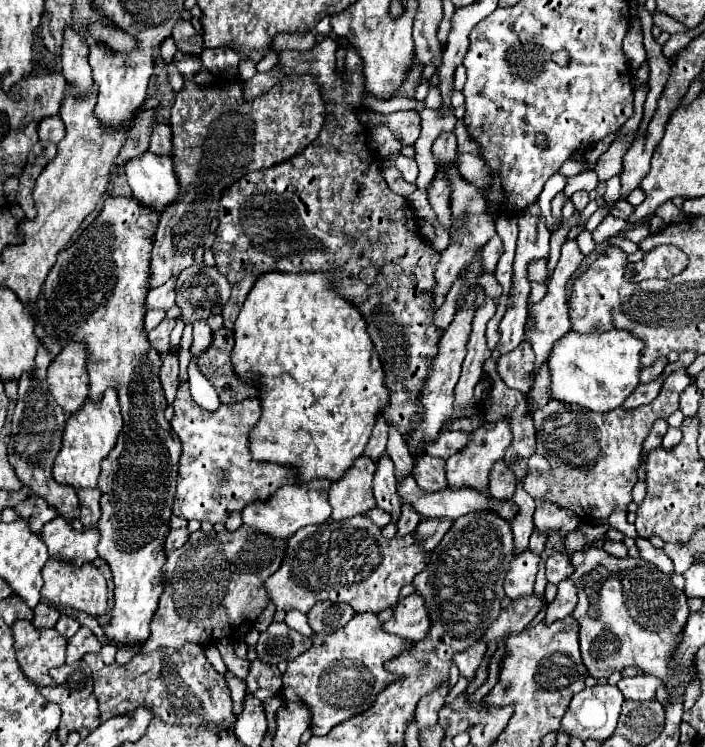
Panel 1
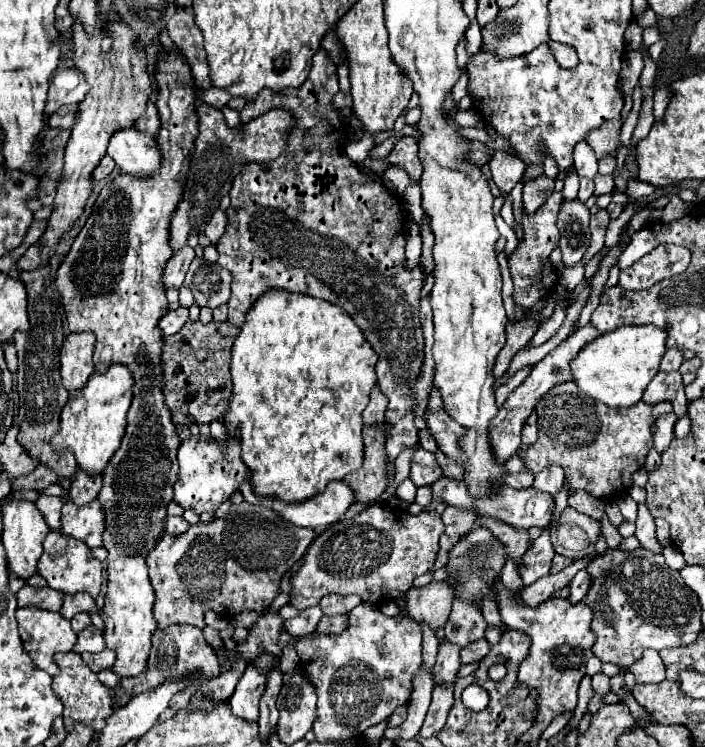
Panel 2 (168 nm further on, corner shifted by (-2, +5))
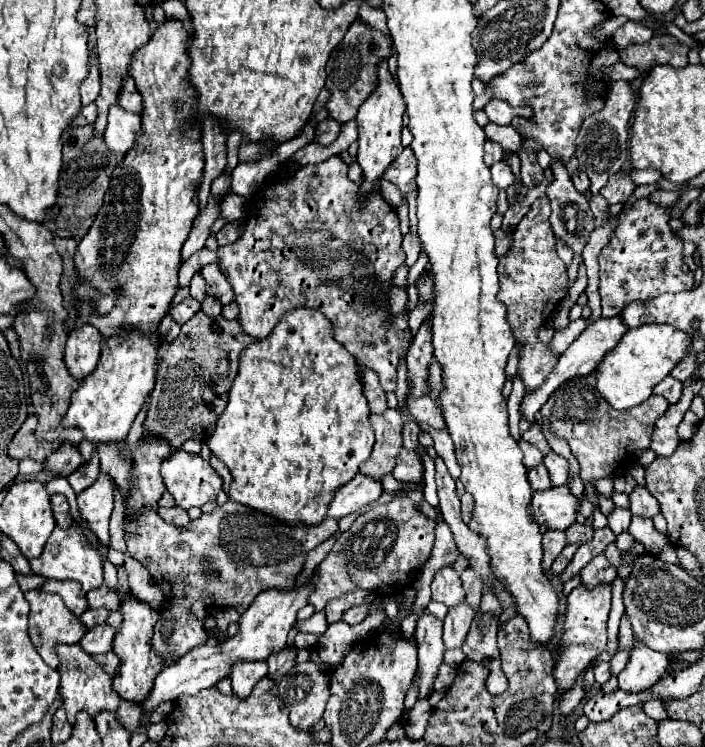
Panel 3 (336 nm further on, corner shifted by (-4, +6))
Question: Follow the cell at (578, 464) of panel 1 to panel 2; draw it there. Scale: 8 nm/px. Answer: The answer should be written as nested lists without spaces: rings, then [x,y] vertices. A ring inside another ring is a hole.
[[[569,381],[551,389],[537,403],[535,411],[539,415],[539,437],[535,445],[519,453],[527,469],[539,473],[539,469],[547,465],[561,465],[571,493],[585,489],[595,497],[613,497],[633,485],[631,475],[645,465],[645,457],[653,447],[651,427],[655,419],[663,413],[671,413],[673,407],[669,401],[655,405],[639,401],[627,409],[611,409],[599,401],[591,401],[591,397],[583,397],[579,387]]]

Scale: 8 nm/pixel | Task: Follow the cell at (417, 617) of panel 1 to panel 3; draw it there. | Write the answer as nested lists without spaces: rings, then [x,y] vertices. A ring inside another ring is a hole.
[[[445,566],[433,578],[431,590],[433,590],[431,600],[433,602],[443,602],[447,608],[457,606],[465,598],[465,592],[463,592],[463,586],[461,586],[461,578],[453,572],[451,566]]]

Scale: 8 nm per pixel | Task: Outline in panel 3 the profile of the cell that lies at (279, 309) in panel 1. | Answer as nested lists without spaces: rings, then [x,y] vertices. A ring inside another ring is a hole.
[[[301,306],[281,316],[267,338],[255,340],[241,352],[239,374],[229,390],[227,408],[207,444],[233,474],[231,500],[283,522],[319,524],[333,500],[333,492],[351,480],[359,464],[371,454],[375,438],[369,414],[359,360],[335,340],[333,324],[321,312]]]

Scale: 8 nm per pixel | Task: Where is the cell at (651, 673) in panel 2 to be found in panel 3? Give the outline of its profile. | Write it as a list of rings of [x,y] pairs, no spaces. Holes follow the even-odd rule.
[[[635,644],[629,664],[619,674],[619,688],[627,692],[643,692],[659,682],[669,666],[665,654],[655,652],[643,644]]]

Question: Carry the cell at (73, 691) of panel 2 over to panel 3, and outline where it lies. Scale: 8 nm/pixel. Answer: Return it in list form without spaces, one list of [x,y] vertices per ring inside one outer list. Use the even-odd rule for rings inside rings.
[[[59,644],[55,648],[61,664],[59,664],[59,674],[61,674],[61,686],[59,686],[59,694],[63,698],[63,708],[67,712],[67,720],[73,724],[75,714],[85,710],[91,718],[95,718],[99,712],[115,712],[121,698],[119,694],[113,690],[111,686],[111,678],[101,670],[101,666],[87,654],[81,650],[79,644],[67,646],[67,644]]]

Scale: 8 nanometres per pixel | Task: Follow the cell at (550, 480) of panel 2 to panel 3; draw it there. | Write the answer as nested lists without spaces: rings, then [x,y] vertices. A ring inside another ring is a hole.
[[[549,452],[543,460],[543,464],[547,466],[549,470],[549,478],[551,478],[551,484],[553,486],[563,486],[567,484],[567,470],[569,470],[569,464],[565,458],[561,458],[559,454],[555,452]]]

